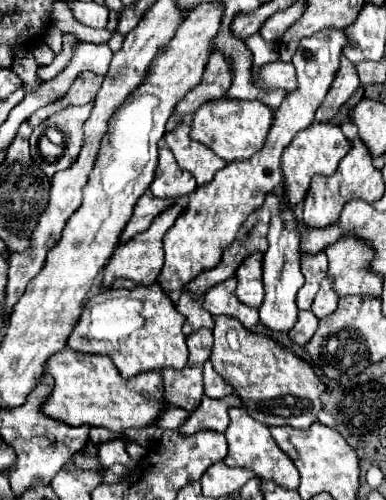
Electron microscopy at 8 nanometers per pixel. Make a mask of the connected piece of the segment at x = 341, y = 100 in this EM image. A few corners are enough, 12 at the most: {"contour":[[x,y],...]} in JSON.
{"contour":[[355,66],[341,68],[315,120],[329,122],[357,88]]}

